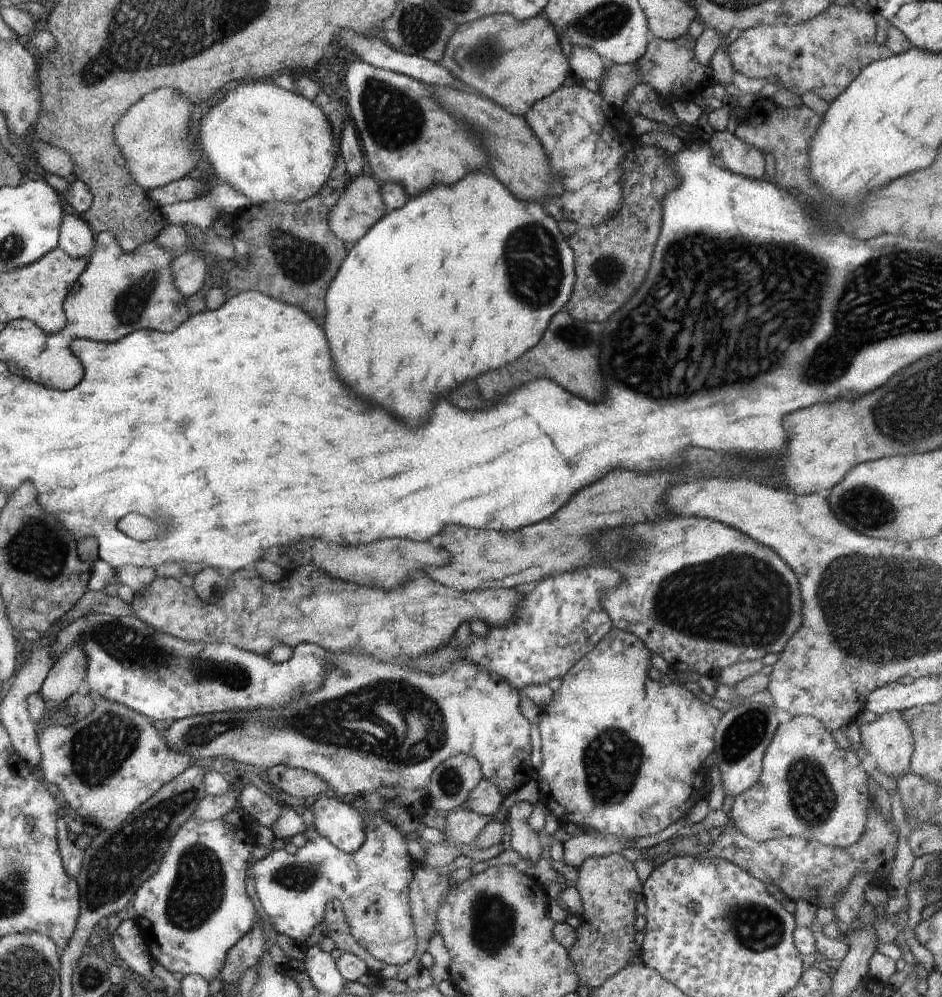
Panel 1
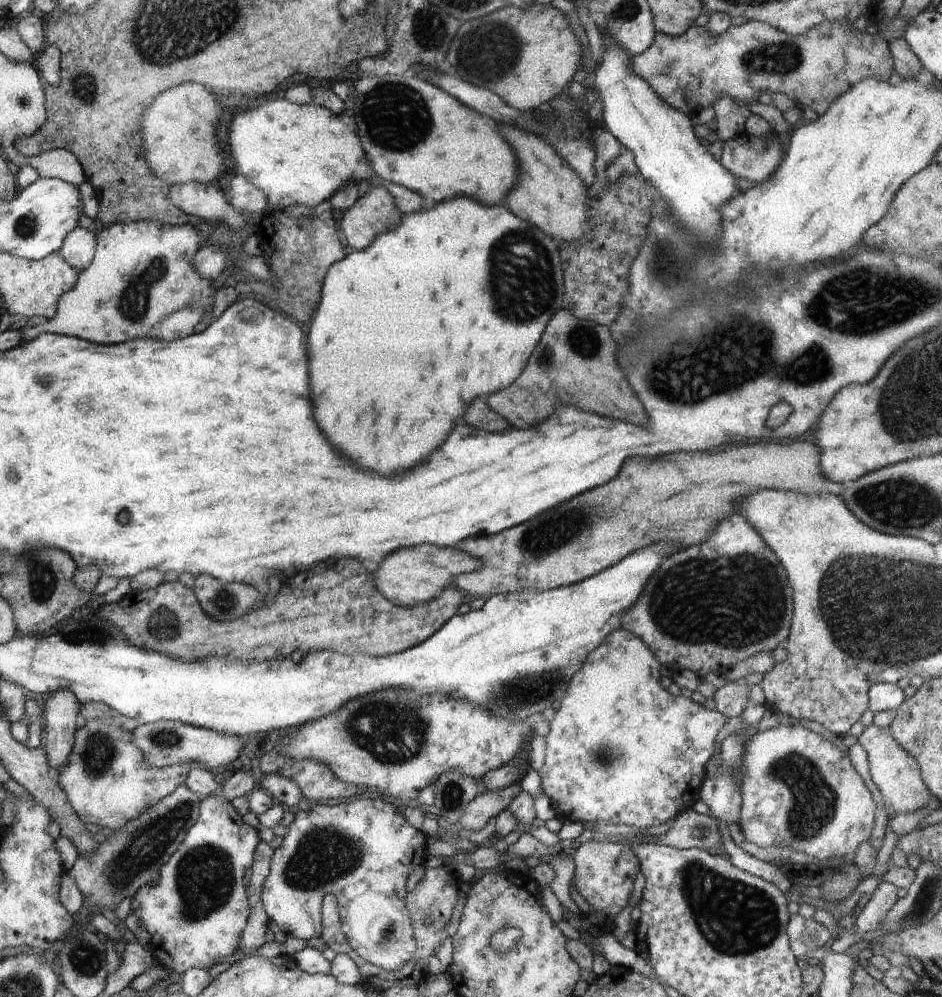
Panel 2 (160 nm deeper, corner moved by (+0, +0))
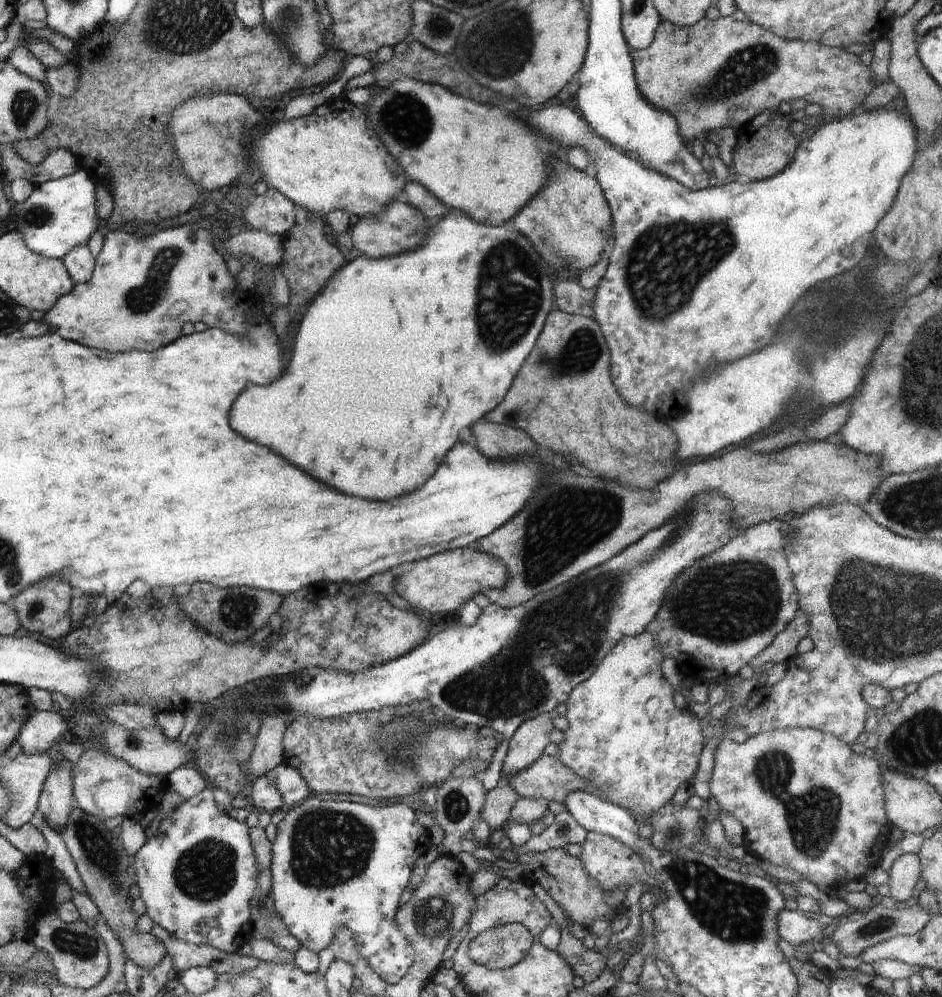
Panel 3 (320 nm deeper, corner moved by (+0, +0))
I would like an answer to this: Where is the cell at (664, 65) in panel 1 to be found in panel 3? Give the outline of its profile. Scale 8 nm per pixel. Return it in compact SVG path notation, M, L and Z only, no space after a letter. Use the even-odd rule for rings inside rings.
M705 16L689 27L661 21L652 44L644 50L631 50L631 59L640 94L653 107L675 118L679 135L688 146L704 136L708 140L711 133L717 135L726 127L738 131L757 121L760 113L779 111L782 102L798 98L821 106L822 114L829 120L850 117L863 110L863 100L876 86L871 80L870 68L862 66L860 56L846 49L779 37L756 23L737 21L733 17L721 16L713 20Z

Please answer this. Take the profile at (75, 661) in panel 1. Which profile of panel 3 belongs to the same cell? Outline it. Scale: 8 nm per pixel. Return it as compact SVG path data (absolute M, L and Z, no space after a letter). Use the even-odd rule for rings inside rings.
M63 756L49 770L48 778L42 787L37 809L42 812L48 826L57 833L69 821L75 804L73 798L72 763Z

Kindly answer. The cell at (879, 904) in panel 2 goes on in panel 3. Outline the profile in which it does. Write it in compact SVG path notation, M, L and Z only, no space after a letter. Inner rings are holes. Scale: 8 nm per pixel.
M917 854L900 855L889 874L891 896L897 901L910 899L916 882L921 877L921 864Z

